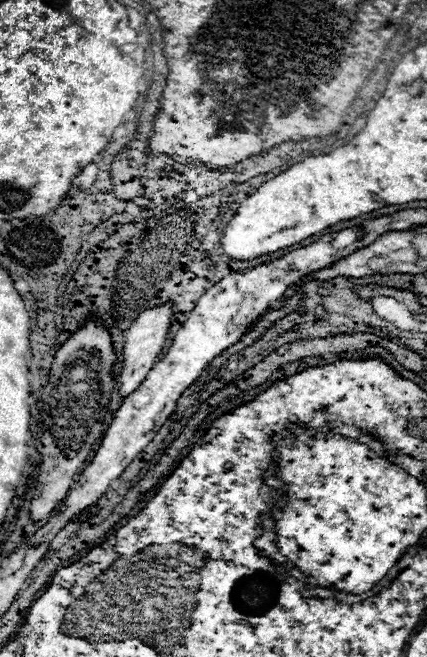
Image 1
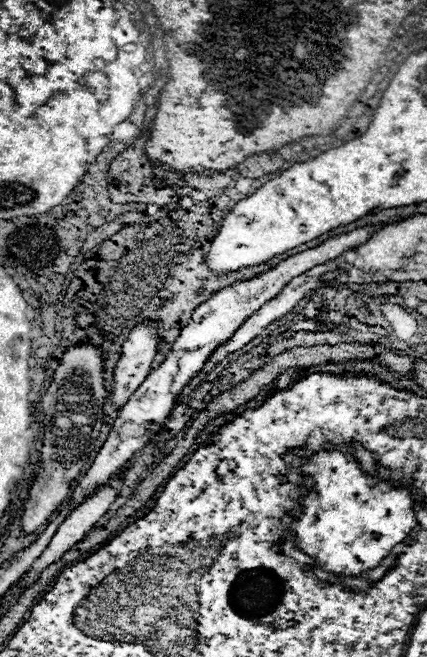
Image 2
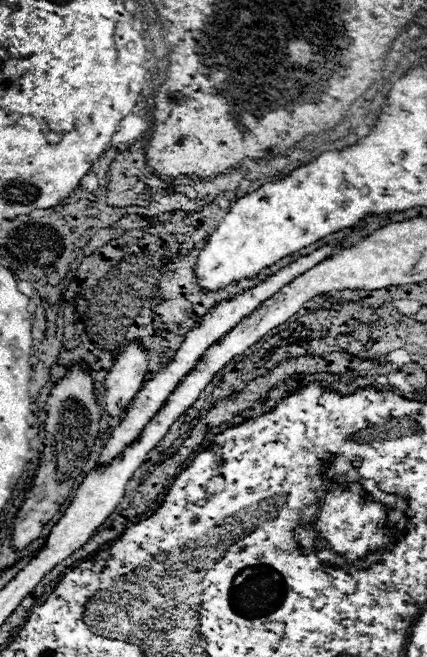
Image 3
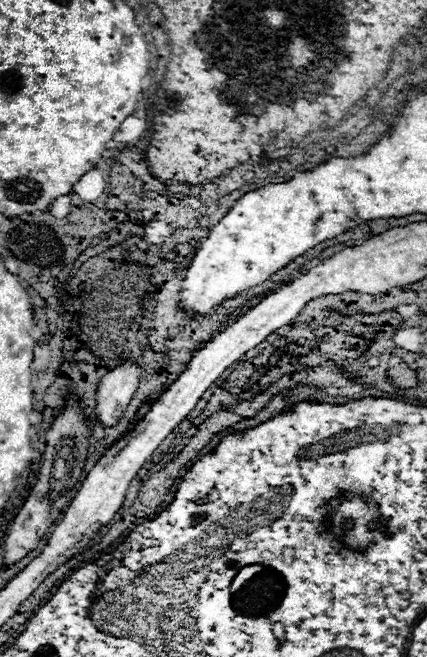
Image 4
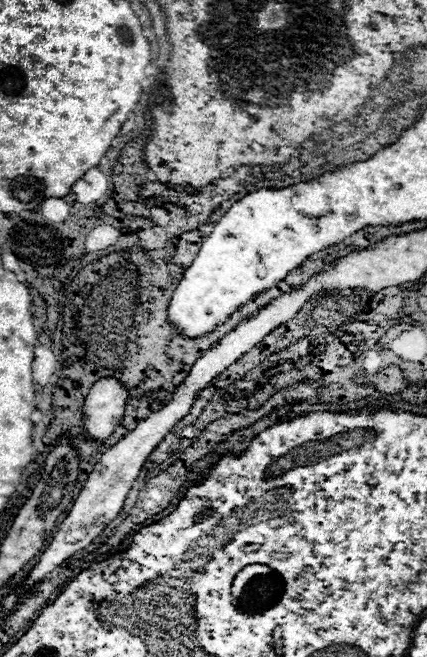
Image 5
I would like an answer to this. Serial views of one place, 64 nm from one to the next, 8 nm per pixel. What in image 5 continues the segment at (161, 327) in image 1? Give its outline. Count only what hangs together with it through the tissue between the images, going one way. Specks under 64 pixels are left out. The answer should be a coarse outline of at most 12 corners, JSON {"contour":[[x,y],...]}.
{"contour":[[98,380],[82,406],[84,438],[104,442],[120,426],[126,390]]}

